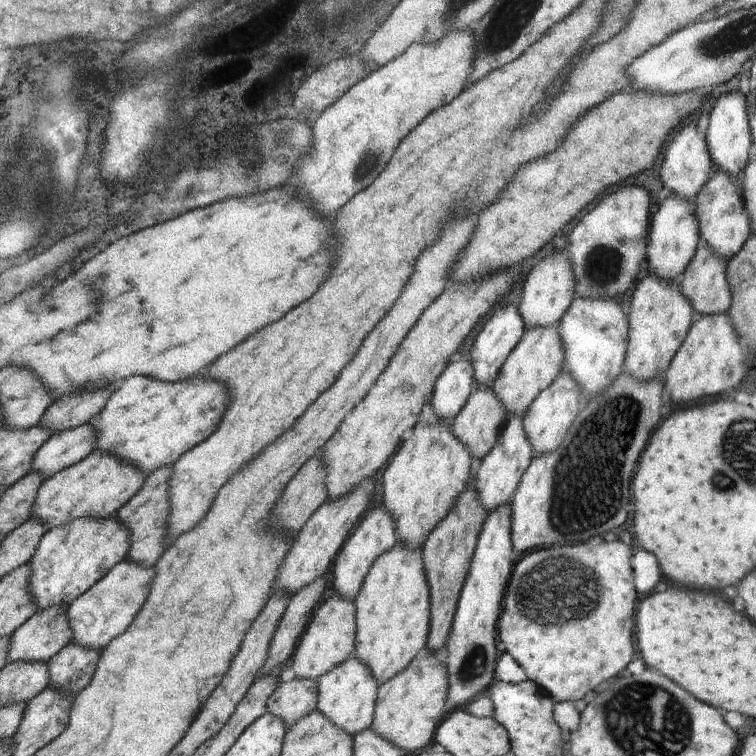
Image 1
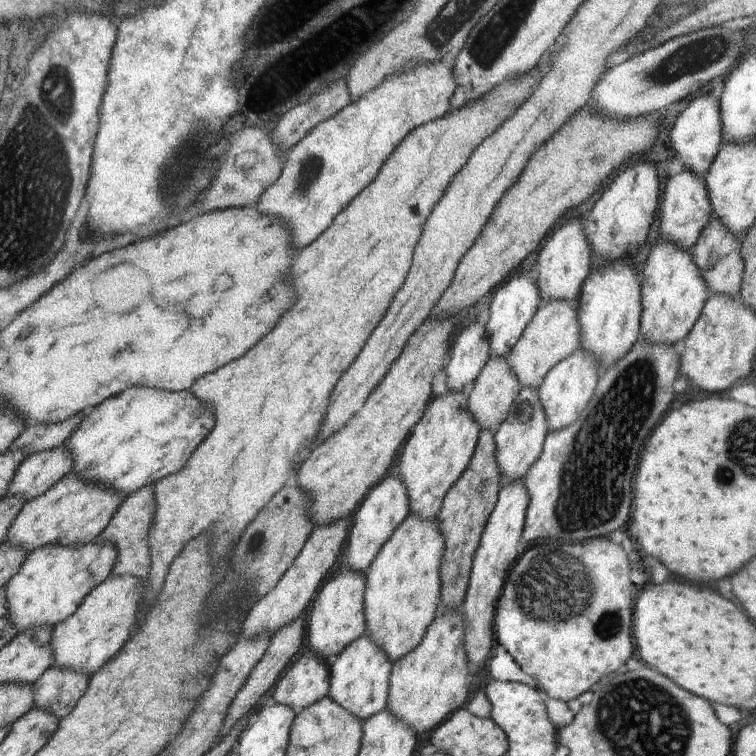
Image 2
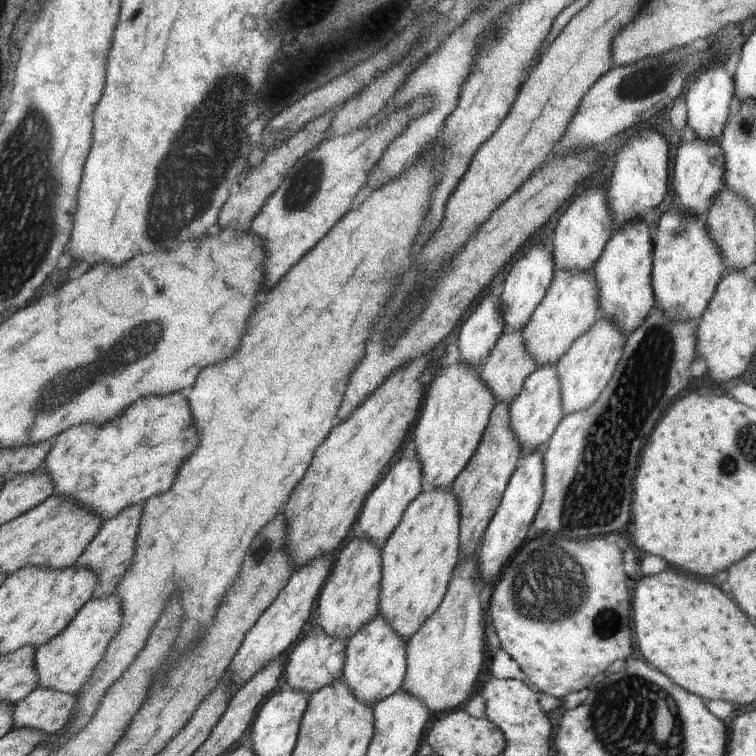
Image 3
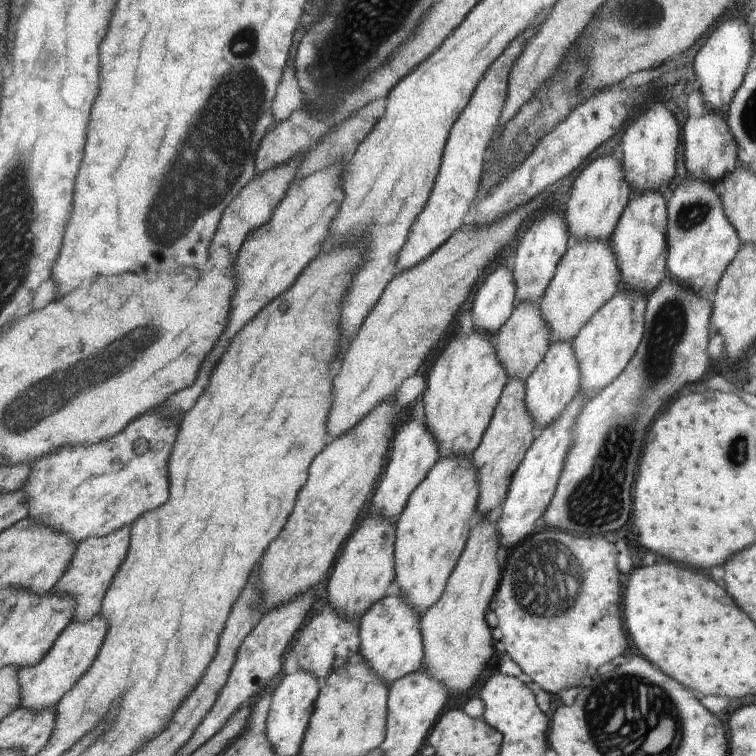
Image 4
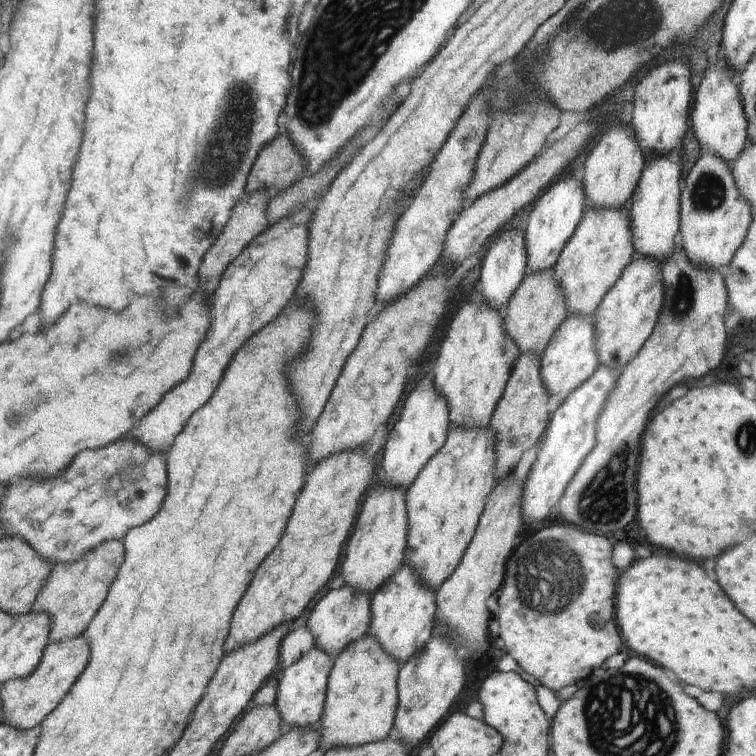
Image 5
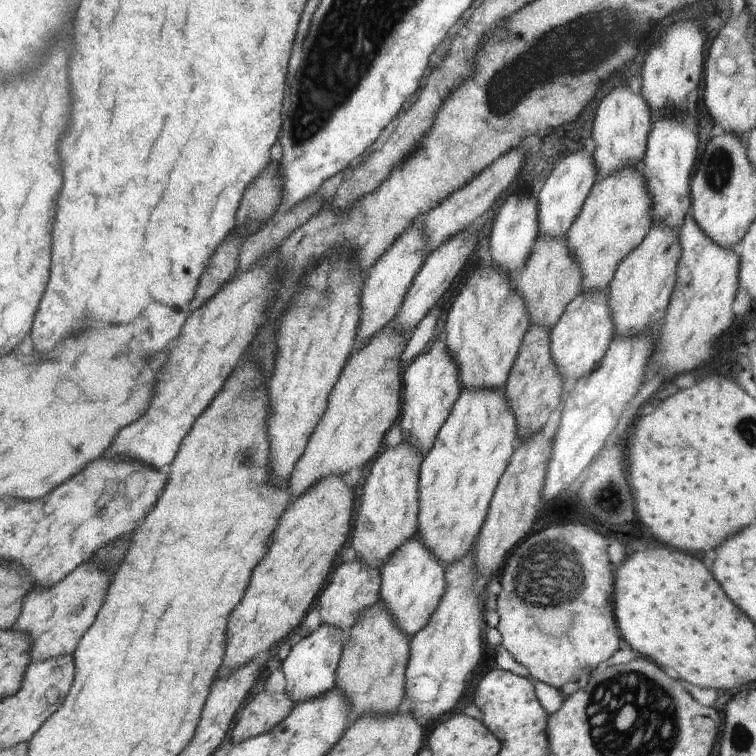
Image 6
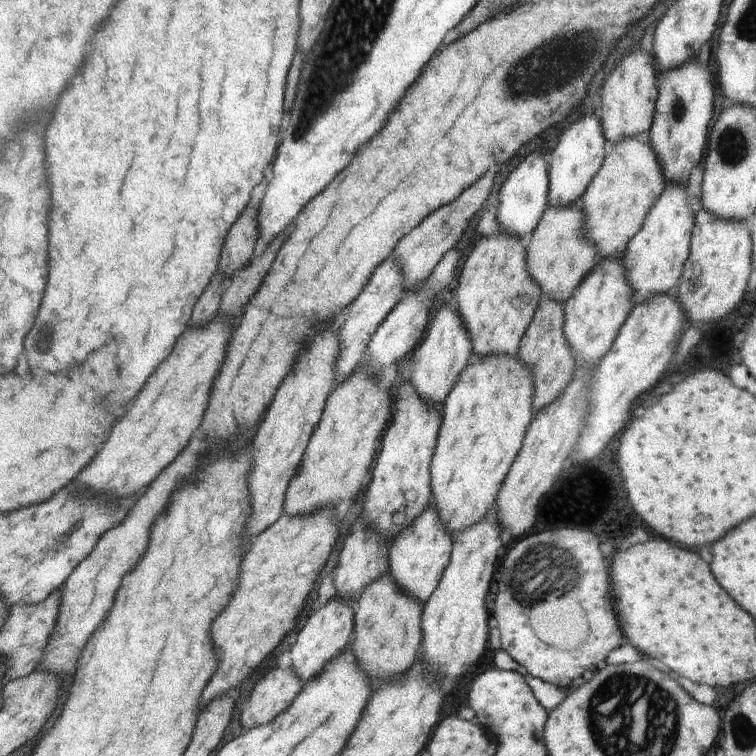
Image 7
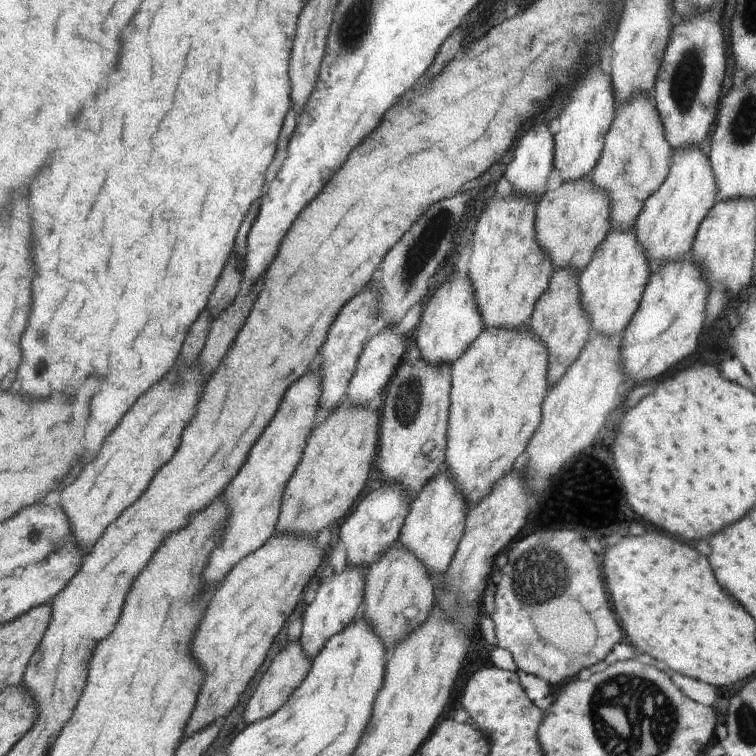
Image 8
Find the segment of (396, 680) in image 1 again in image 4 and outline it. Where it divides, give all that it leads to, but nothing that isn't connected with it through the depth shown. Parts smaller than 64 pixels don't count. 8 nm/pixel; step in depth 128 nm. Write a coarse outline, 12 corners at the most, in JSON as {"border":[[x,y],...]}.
{"border":[[475,515],[444,593],[420,620],[424,672],[450,696],[496,652],[496,518]]}

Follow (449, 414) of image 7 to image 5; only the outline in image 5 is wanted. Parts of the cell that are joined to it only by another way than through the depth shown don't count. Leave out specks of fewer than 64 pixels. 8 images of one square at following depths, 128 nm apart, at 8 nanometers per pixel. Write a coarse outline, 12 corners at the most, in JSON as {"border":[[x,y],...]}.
{"border":[[450,426],[405,492],[404,564],[436,592],[496,484],[495,432]]}

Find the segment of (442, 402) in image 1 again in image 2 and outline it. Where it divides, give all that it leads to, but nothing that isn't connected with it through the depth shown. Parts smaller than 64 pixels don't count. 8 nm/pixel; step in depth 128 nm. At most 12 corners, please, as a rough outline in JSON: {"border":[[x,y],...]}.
{"border":[[485,327],[458,333],[447,390],[467,397],[488,359]]}

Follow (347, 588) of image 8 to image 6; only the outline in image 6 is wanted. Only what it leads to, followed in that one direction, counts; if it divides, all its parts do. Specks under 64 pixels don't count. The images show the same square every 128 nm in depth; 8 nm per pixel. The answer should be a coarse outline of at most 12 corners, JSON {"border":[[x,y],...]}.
{"border":[[321,624],[283,653],[294,704],[336,688],[339,628]]}

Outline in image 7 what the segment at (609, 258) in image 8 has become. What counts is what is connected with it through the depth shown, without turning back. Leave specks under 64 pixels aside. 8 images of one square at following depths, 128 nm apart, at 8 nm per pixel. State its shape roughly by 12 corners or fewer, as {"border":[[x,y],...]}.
{"border":[[599,258],[563,304],[580,367],[612,348],[633,309],[623,260]]}

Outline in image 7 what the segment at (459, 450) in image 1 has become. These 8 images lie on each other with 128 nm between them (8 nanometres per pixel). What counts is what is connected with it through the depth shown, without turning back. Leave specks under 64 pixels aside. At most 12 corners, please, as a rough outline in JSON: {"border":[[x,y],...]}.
{"border":[[483,237],[453,303],[474,358],[516,357],[542,295],[520,237]]}

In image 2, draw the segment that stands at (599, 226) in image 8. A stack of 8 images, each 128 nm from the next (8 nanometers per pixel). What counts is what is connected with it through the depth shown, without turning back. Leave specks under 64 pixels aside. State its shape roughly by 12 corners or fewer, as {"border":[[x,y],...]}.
{"border":[[490,357],[467,396],[482,431],[495,433],[521,391],[505,357]]}

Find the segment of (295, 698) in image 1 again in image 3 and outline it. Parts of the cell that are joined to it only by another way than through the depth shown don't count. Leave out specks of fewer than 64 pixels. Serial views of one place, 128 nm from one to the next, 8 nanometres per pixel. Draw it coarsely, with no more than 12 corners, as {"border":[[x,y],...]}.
{"border":[[317,625],[285,656],[291,691],[313,695],[341,678],[344,641]]}

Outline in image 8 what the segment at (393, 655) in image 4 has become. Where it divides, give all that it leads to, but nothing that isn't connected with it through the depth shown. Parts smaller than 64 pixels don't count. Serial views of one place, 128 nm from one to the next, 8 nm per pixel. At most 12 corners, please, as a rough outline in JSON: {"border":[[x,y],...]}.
{"border":[[446,462],[411,502],[399,537],[428,577],[447,572],[468,502]]}

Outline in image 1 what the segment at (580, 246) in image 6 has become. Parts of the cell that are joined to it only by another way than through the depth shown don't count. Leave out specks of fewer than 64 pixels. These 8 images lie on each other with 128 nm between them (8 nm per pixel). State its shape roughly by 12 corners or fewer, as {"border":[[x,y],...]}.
{"border":[[526,328],[493,393],[522,417],[561,373],[557,328]]}

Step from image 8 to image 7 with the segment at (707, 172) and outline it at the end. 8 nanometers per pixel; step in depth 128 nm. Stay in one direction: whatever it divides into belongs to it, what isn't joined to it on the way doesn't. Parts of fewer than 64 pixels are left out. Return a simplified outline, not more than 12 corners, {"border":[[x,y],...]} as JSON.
{"border":[[668,183],[622,256],[634,306],[679,285],[695,225]]}

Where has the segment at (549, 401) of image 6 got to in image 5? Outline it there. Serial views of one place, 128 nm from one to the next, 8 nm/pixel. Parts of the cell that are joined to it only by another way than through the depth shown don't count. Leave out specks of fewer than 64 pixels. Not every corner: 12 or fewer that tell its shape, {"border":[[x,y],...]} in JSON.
{"border":[[522,353],[489,426],[508,479],[549,424],[541,356]]}

